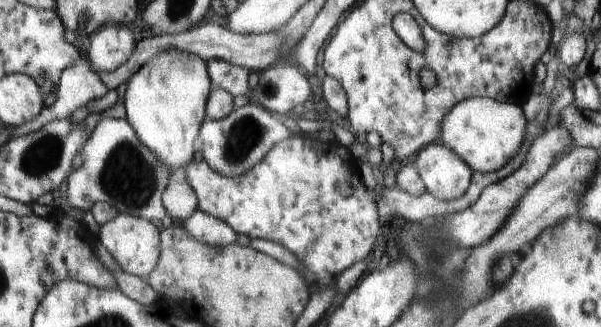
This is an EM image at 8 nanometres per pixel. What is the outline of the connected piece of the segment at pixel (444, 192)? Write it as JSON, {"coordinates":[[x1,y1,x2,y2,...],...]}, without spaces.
{"coordinates":[[432,142,419,151,415,167,427,192,437,199,452,201,466,194,471,167,445,144]]}

